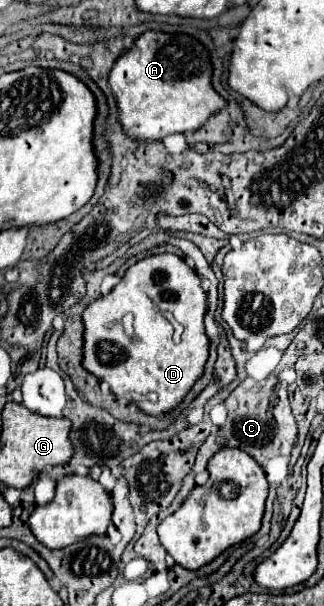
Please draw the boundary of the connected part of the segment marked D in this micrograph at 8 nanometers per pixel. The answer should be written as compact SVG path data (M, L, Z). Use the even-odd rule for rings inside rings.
M171 253L153 255L137 261L127 269L119 285L107 295L91 303L83 311L85 323L85 359L83 367L97 379L107 381L117 397L131 397L131 393L157 393L159 395L159 415L173 411L187 395L187 391L197 383L205 371L209 359L209 339L205 335L205 311L207 293L201 289L201 279L189 265ZM133 299L147 299L159 311L171 313L177 323L185 327L181 343L165 343L157 353L147 351L147 343L135 343L133 335L127 335L123 319L133 315Z

